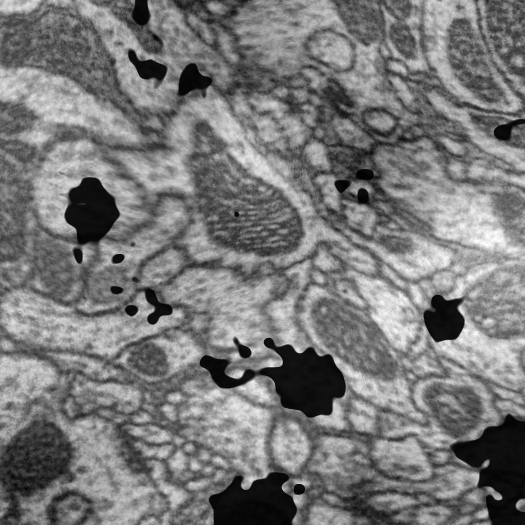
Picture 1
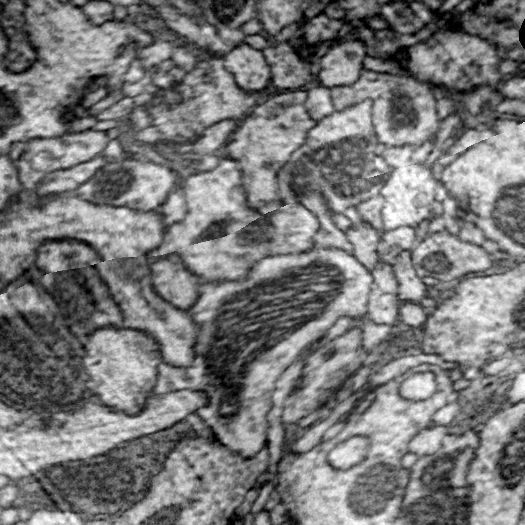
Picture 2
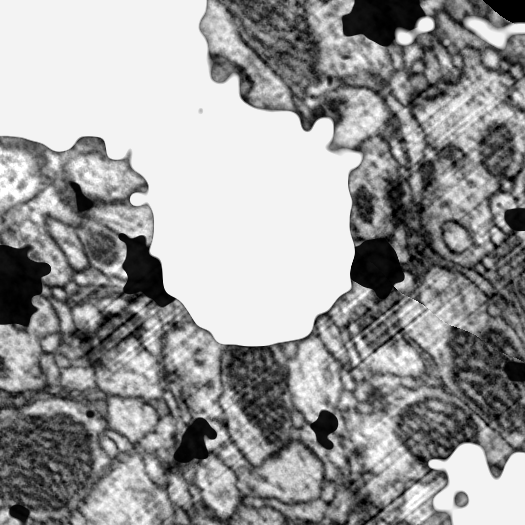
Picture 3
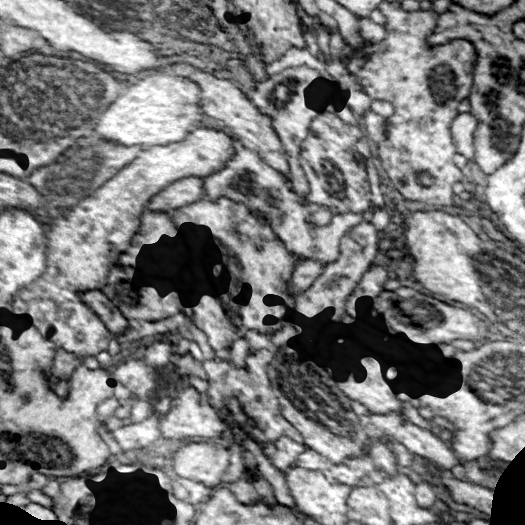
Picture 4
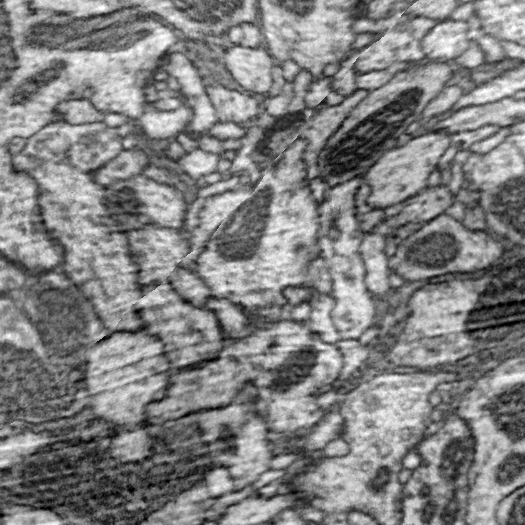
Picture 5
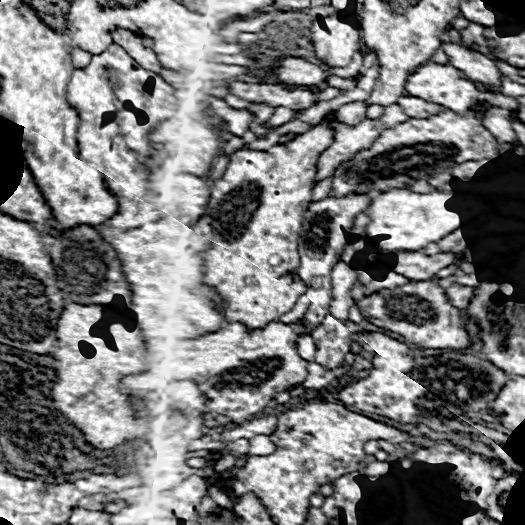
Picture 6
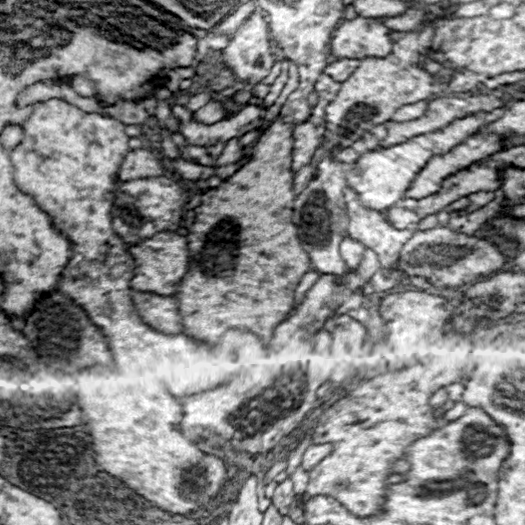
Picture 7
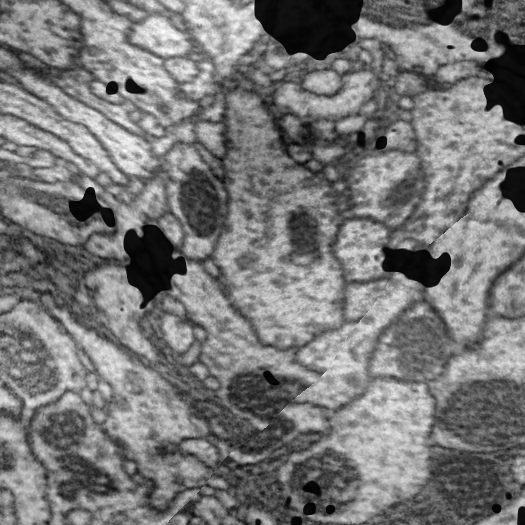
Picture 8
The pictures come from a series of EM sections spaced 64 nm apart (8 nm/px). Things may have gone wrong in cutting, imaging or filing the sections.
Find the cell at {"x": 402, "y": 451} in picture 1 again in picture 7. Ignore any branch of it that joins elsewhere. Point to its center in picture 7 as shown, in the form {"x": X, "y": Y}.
{"x": 358, "y": 38}

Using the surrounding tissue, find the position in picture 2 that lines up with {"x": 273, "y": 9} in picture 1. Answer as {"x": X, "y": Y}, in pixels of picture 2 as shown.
{"x": 301, "y": 498}

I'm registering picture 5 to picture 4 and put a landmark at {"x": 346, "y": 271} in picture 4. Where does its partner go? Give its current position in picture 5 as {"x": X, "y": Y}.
{"x": 349, "y": 282}

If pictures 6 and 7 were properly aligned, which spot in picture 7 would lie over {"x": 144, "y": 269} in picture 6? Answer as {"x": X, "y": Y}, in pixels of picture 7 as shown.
{"x": 104, "y": 306}

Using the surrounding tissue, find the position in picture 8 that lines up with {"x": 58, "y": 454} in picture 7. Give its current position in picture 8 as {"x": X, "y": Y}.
{"x": 461, "y": 472}

